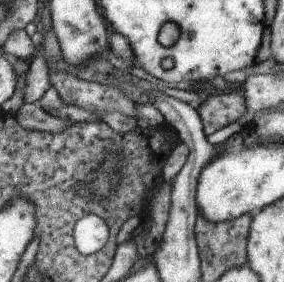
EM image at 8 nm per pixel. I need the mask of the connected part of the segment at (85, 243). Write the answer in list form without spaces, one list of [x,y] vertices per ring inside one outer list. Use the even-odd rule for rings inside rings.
[[[89,213],[75,221],[73,239],[79,253],[97,253],[110,240],[109,224],[101,216]]]

